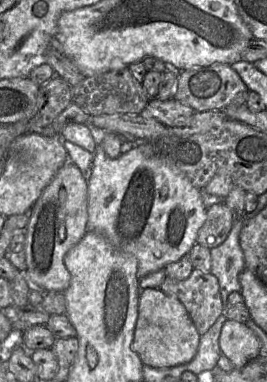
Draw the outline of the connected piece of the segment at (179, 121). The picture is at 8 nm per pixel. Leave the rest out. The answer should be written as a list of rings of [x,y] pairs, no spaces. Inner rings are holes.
[[[156,98],[149,100],[141,114],[146,118],[153,118],[165,126],[181,126],[194,114],[194,110],[175,99],[162,101]]]

